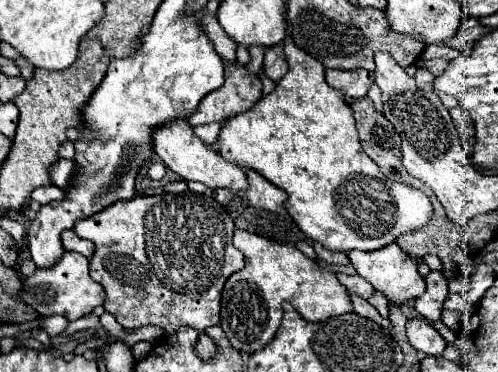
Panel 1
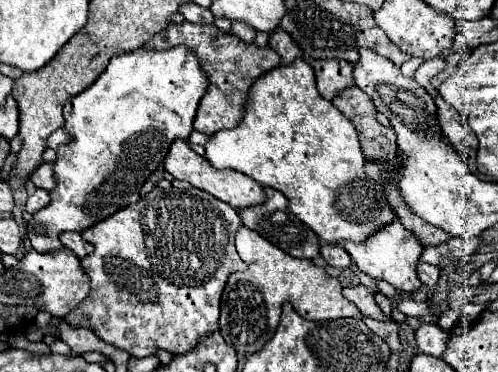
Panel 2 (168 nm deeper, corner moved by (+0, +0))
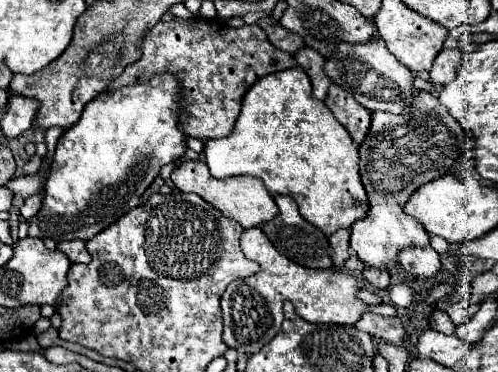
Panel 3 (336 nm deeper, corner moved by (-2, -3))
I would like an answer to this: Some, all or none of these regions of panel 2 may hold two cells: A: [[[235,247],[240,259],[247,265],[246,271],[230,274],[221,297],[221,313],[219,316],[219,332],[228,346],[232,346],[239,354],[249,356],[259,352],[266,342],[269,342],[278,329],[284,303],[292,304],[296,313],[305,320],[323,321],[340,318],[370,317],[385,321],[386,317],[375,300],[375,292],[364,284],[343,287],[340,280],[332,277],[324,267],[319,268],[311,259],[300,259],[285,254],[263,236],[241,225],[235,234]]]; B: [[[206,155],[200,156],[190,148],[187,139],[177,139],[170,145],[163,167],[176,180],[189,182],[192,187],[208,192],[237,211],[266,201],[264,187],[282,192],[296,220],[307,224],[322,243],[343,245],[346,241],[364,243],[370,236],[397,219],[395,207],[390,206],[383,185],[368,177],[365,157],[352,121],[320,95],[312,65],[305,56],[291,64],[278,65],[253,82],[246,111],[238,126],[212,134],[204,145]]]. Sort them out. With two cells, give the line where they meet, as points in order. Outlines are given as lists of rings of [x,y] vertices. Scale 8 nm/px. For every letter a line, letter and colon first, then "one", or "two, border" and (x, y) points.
A: two, border (343, 287), (341, 293), (356, 306), (360, 315)
B: two, border (204, 157), (216, 168), (231, 168), (245, 173), (263, 187)

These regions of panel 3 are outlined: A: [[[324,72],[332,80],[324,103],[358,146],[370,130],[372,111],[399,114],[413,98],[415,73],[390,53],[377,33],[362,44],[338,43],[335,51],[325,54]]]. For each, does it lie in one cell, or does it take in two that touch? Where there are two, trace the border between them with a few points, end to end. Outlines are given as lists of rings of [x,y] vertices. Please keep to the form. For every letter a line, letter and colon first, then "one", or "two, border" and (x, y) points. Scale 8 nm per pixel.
A: two, border (332, 84), (335, 83), (346, 89), (370, 112)

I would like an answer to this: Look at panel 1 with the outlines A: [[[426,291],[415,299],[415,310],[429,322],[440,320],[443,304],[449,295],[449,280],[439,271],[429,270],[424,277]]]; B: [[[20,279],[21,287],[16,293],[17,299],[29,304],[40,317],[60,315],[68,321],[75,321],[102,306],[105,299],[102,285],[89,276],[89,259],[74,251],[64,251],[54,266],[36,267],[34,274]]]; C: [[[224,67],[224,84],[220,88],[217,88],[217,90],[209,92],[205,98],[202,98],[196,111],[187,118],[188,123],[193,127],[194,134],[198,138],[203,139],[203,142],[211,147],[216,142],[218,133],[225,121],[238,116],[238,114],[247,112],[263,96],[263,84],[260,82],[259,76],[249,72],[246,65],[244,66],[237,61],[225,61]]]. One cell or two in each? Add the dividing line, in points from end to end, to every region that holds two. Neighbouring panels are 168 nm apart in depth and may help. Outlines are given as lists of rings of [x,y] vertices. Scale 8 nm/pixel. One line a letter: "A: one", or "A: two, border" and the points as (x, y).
A: one
B: one
C: two, border (224, 121), (203, 123), (193, 127)

